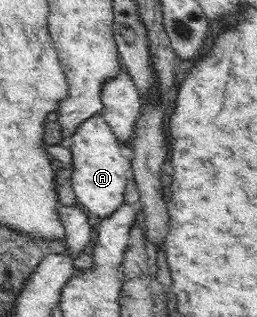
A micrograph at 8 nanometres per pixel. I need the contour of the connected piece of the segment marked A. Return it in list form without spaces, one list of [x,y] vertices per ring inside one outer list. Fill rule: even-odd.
[[[99,114],[84,120],[67,145],[72,154],[71,182],[77,200],[101,218],[119,210],[120,205],[123,205],[127,182],[133,179],[131,161],[121,153],[121,145],[111,127]]]

